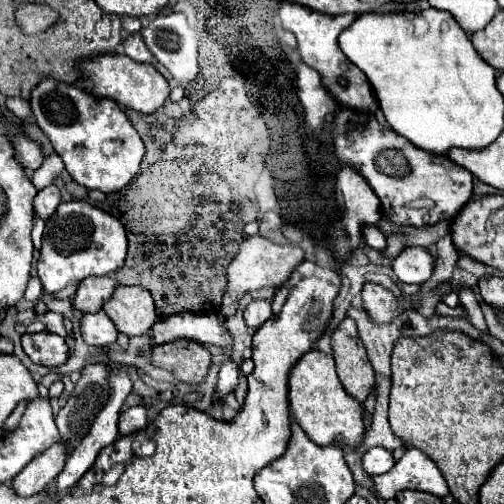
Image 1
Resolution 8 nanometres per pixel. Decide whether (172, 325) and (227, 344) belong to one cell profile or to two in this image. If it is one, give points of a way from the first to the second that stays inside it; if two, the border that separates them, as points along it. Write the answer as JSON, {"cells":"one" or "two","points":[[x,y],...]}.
{"cells":"one","points":[[200,327]]}

